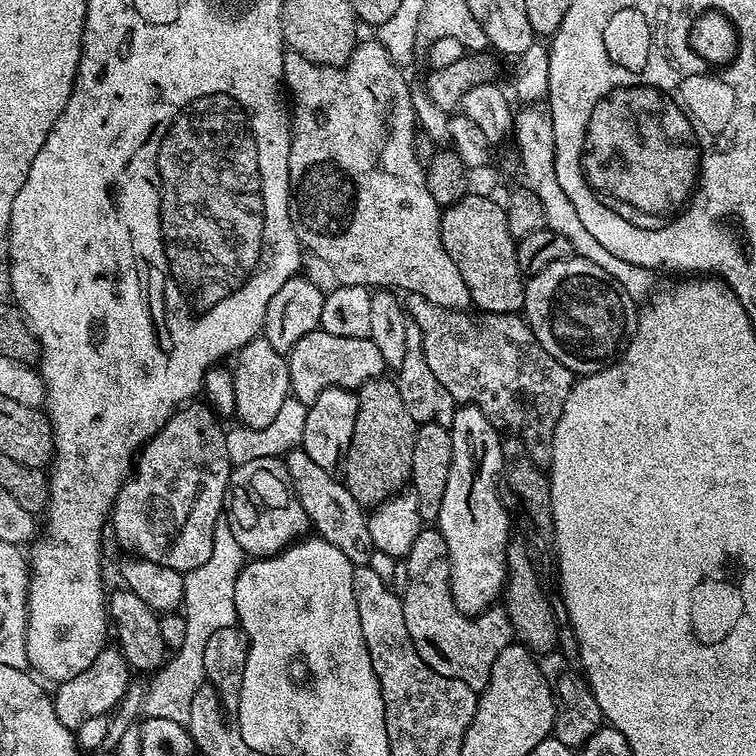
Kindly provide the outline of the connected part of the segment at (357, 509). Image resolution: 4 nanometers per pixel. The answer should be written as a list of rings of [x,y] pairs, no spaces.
[[[293,450],[287,453],[286,463],[293,490],[296,492],[297,498],[301,500],[301,504],[308,514],[309,523],[314,530],[316,526],[315,535],[321,540],[330,542],[330,546],[338,546],[338,550],[342,550],[342,554],[346,554],[346,558],[353,566],[371,565],[374,549],[365,505],[356,501],[354,494],[350,494],[343,479],[322,470],[322,466],[317,466],[311,460],[310,454],[306,454],[302,450]]]

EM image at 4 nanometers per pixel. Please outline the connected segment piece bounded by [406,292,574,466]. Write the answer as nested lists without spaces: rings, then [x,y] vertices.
[[[417,292],[407,293],[406,312],[422,330],[426,363],[434,370],[434,378],[450,390],[457,405],[481,408],[493,424],[504,423],[519,435],[537,464],[547,465],[552,435],[574,374],[541,346],[523,315],[489,312],[475,320],[467,311],[443,308]]]

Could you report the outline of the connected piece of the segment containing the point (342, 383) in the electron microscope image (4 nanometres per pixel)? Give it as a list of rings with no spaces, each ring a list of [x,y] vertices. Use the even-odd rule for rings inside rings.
[[[319,330],[306,334],[287,353],[290,370],[290,392],[295,399],[309,405],[327,388],[351,388],[358,390],[367,380],[383,377],[386,365],[382,358],[382,350],[374,346],[371,338],[338,338],[338,334],[326,334]]]

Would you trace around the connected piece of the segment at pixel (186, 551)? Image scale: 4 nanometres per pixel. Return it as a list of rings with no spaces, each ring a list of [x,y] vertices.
[[[189,402],[179,408],[161,428],[158,434],[154,434],[152,439],[140,449],[134,464],[134,471],[129,475],[128,480],[120,488],[120,493],[116,495],[112,506],[112,515],[110,517],[110,528],[116,531],[116,540],[122,547],[133,557],[150,562],[158,562],[162,566],[170,566],[174,570],[182,573],[193,572],[206,558],[210,558],[210,550],[214,546],[214,526],[216,521],[221,519],[222,509],[226,504],[226,493],[229,491],[229,476],[231,476],[234,465],[228,461],[226,454],[226,438],[224,437],[225,429],[220,428],[221,421],[218,419],[216,412],[209,407],[207,403]]]

